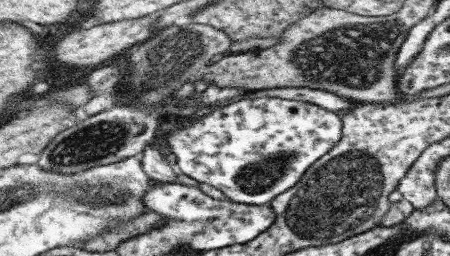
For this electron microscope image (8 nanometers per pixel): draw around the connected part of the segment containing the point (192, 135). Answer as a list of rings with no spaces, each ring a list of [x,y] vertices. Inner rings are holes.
[[[281,98],[234,100],[194,122],[188,119],[180,121],[168,124],[170,134],[167,140],[176,156],[176,169],[199,183],[215,186],[232,202],[253,207],[268,205],[275,196],[290,191],[307,169],[341,140],[343,134],[341,114],[315,104]]]

